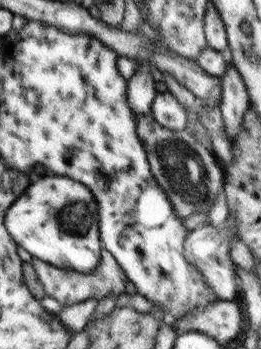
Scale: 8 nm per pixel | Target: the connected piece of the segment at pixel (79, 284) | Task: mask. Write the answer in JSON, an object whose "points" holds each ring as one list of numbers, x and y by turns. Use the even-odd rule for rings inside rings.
{"points":[[33,258,32,265,45,296,55,298,64,308,89,298,85,274,58,268,37,258]]}

